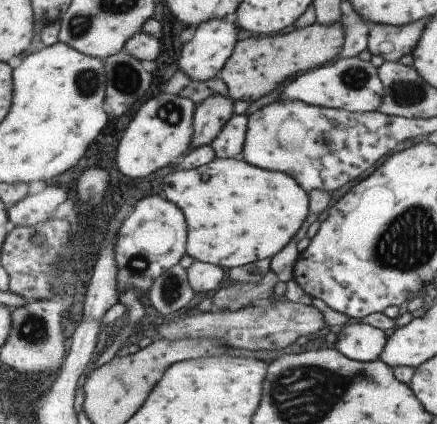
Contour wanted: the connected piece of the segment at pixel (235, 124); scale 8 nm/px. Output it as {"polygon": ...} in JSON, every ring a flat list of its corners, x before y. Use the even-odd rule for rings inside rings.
{"polygon":[[235,114,215,138,212,147,216,156,222,159,241,157,248,134,248,116]]}

